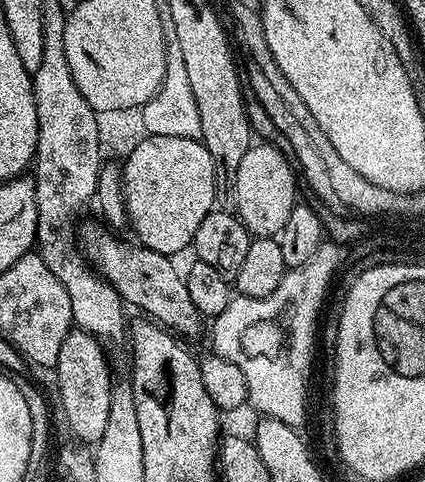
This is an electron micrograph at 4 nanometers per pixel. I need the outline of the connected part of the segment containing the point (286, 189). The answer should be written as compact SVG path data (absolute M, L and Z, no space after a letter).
M261 141L251 145L247 153L243 153L243 161L239 161L239 169L235 177L235 201L237 202L235 214L241 220L241 224L248 229L250 236L276 237L281 234L283 225L287 225L287 217L291 217L291 209L299 202L297 179L293 176L293 171L295 173L294 164L289 163L287 157L279 153L279 149L275 149L267 142Z

